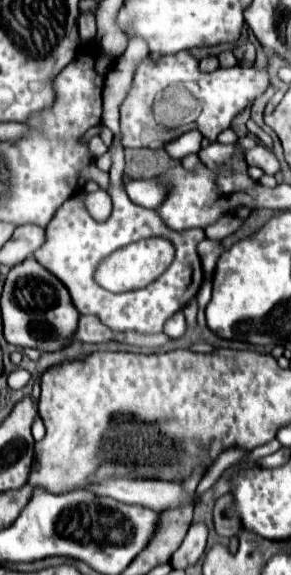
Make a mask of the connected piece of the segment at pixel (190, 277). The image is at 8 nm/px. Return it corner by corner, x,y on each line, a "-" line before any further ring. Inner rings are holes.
117,143
117,147
113,147
112,165
109,170
110,186
107,189
112,200
113,213
105,223
93,221
87,215
83,197
75,195
55,213
51,223
45,227
45,243
43,243
43,247
39,247
33,253
33,257
47,271
51,271
57,279
61,279
61,283
65,283
65,287
69,289
71,299
81,315
97,315
113,331
161,333
165,321
171,315
175,315
179,309
183,309
189,303
189,299
195,297
195,293
199,291
199,287
203,283
201,259
199,259
195,247
199,241
205,239
205,233
203,233
203,229
173,231
173,229
165,227
165,223
161,221
161,217
155,211
135,205
123,189
124,168
124,148
121,147
121,143
-
157,235
169,239
175,245
177,255
175,255
175,261
171,263
171,267
151,285
147,285
145,289
137,289
137,291
111,293
93,281
93,271
103,257
107,257
109,253
113,253
115,249
119,249
123,245
129,245
129,243
135,243
135,241
147,239
147,237
157,237

